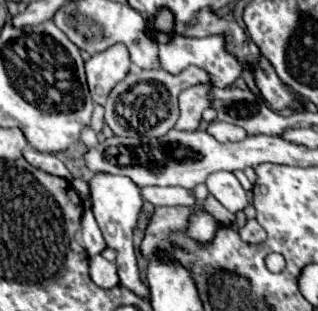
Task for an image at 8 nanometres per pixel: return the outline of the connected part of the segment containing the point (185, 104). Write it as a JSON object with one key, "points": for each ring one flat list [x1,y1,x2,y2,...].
{"points":[[198,83,188,87,180,93,180,119,176,123,176,129,180,131,194,131,200,127,202,111,210,107,212,103,212,85,210,83]]}

